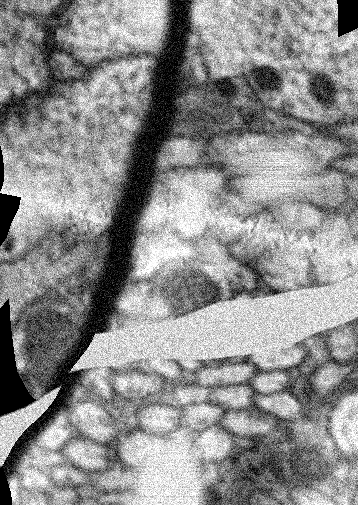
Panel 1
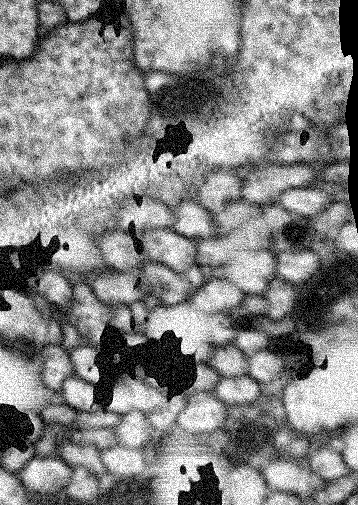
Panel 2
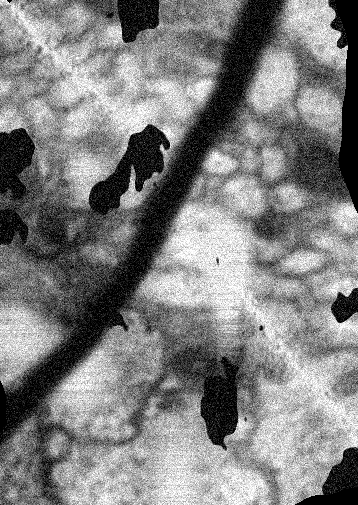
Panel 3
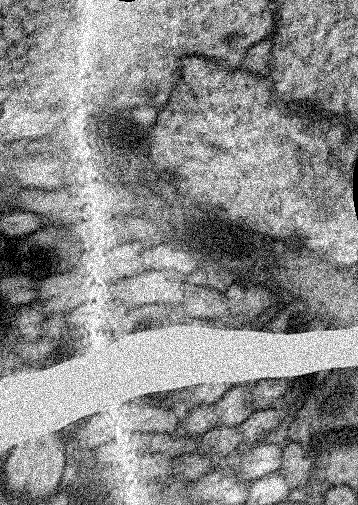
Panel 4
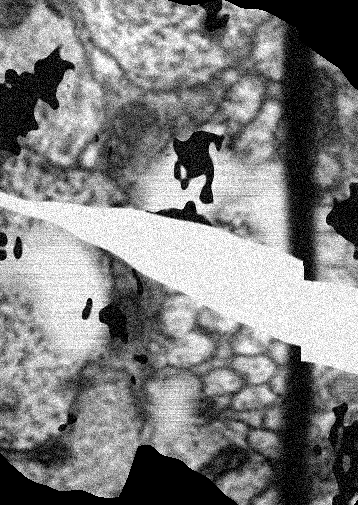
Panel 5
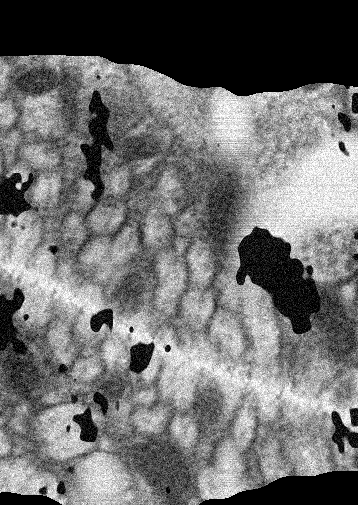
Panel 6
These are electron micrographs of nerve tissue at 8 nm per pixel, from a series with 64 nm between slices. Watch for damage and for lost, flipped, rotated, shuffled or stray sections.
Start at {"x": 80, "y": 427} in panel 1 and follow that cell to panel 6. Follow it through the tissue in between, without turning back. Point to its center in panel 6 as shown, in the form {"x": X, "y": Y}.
{"x": 47, "y": 190}

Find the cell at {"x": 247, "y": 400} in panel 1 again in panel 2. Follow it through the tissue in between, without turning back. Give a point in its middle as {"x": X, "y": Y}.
{"x": 229, "y": 361}

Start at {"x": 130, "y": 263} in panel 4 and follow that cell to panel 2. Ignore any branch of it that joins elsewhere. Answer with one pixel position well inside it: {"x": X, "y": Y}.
{"x": 193, "y": 221}

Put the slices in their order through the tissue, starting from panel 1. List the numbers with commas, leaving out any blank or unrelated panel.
1, 3, 6, 4, 5, 2

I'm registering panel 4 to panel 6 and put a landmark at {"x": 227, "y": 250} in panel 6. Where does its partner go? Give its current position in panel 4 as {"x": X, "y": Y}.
{"x": 192, "y": 232}

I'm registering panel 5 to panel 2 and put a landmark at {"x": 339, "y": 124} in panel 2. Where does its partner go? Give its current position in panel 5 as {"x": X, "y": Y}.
{"x": 257, "y": 47}

